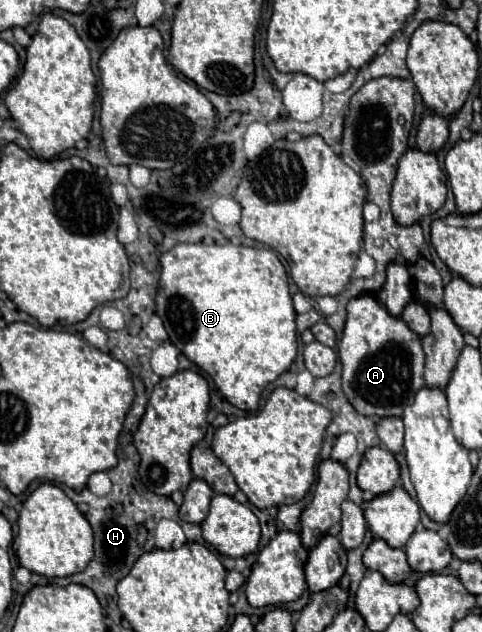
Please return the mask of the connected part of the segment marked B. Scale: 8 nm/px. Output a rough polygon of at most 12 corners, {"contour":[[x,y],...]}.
{"contour":[[267,248],[161,254],[155,314],[227,402],[257,410],[297,356]]}

